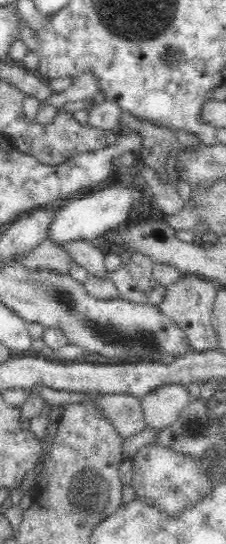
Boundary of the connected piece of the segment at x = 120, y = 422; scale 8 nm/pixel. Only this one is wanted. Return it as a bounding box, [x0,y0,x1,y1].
[82,394,145,440]

